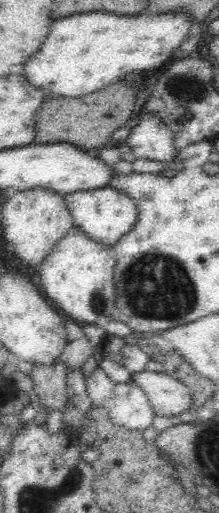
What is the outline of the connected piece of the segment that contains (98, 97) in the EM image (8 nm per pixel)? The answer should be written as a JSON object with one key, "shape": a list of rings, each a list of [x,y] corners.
{"shape":[[[113,82],[98,91],[82,97],[50,99],[36,113],[34,143],[69,143],[84,151],[91,152],[114,144],[112,135],[116,129],[127,124],[132,118],[136,91],[128,82]]]}

